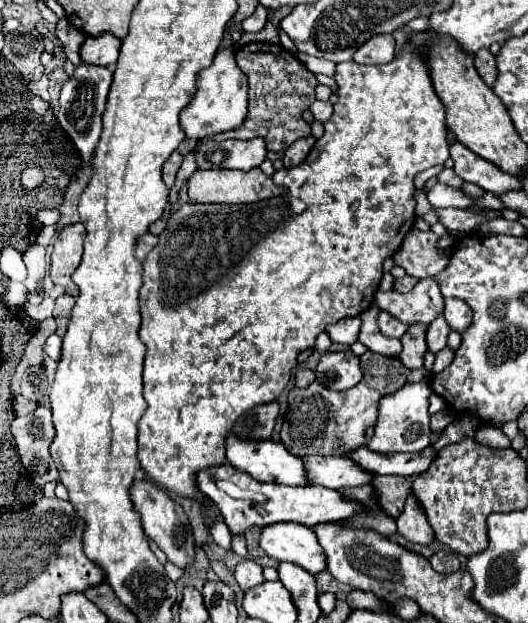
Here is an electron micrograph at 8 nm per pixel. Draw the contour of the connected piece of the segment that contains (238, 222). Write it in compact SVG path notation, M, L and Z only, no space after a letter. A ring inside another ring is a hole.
M406 42L398 56L382 66L356 66L354 62L344 62L336 66L334 80L338 84L340 100L334 104L332 118L324 124L324 136L316 140L314 148L306 156L306 160L294 168L282 168L274 172L274 184L286 186L282 196L262 200L258 204L248 206L202 206L202 204L182 204L176 212L170 214L166 230L158 236L158 246L148 254L144 266L144 284L140 288L140 340L148 346L148 354L144 360L144 398L148 402L148 412L144 412L140 420L138 434L138 460L144 468L148 480L160 486L166 492L178 494L188 500L198 500L196 476L200 470L222 466L226 460L226 438L234 426L234 422L246 414L256 404L274 402L290 380L290 372L298 365L298 354L314 348L316 336L326 332L328 326L340 322L348 316L358 316L368 310L368 298L374 302L378 282L382 278L382 264L386 256L394 256L404 240L404 236L414 226L414 210L416 210L416 186L414 176L426 168L444 164L448 154L448 128L446 128L446 108L436 98L434 84L430 80L430 70L426 68L426 42L414 44Z

